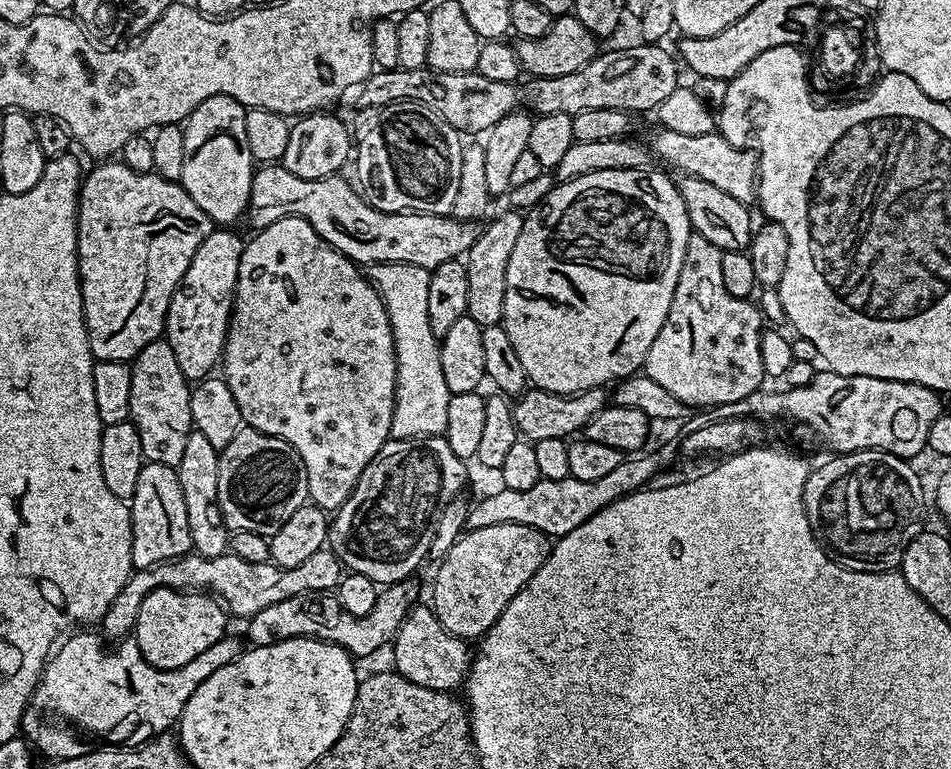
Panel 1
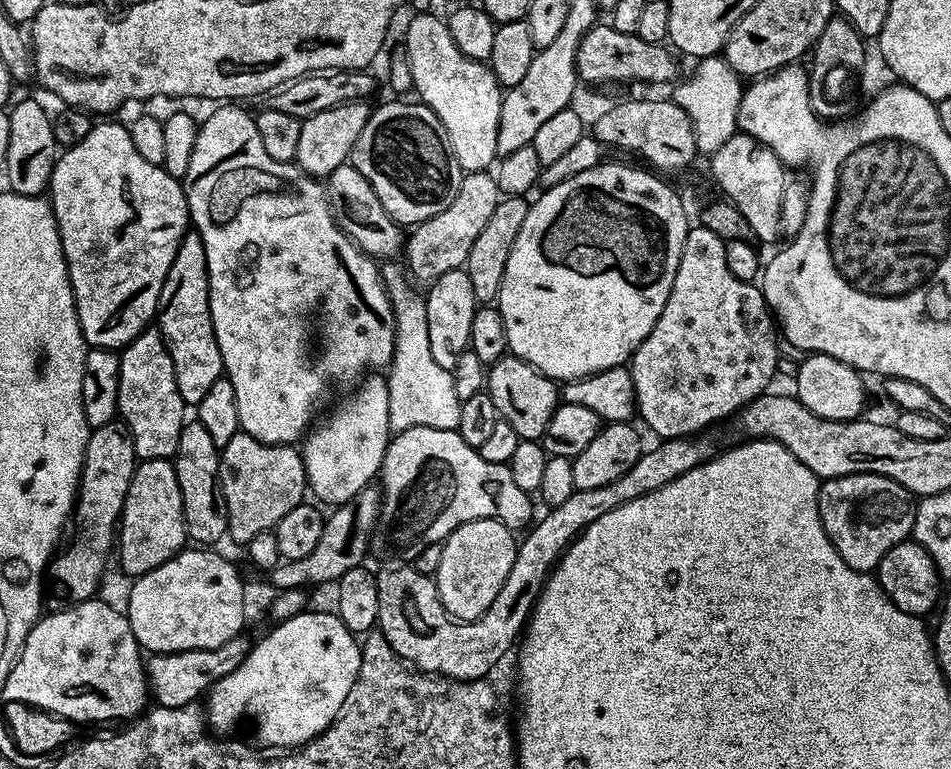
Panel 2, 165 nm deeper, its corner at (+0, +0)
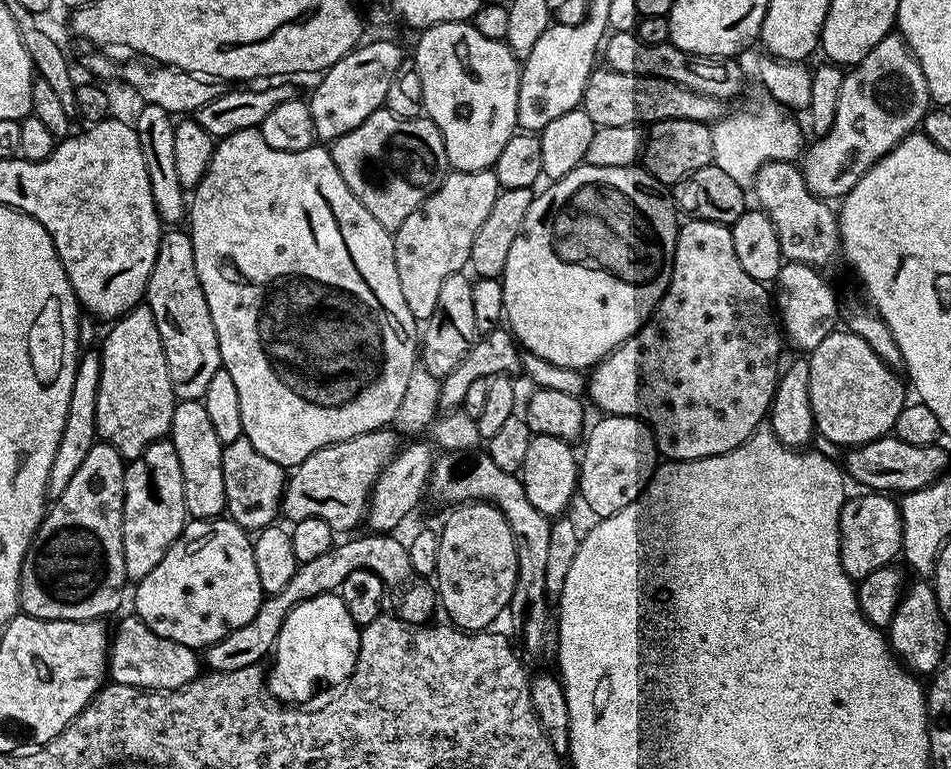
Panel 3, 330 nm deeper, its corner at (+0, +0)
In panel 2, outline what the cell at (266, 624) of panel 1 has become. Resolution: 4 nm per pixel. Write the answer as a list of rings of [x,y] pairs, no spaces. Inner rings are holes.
[[[241,634],[230,638],[230,642],[214,650],[157,652],[149,655],[146,660],[146,671],[151,699],[161,708],[177,708],[197,703],[201,697],[212,691],[212,687],[218,681],[226,678],[226,674],[234,674],[234,670],[242,666],[250,647],[250,640],[246,637],[247,635]]]

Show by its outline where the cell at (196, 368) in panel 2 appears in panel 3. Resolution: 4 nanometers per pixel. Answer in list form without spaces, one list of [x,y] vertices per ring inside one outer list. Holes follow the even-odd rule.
[[[165,231],[161,235],[158,256],[154,258],[154,270],[150,270],[146,302],[154,314],[154,322],[158,322],[158,334],[162,334],[162,350],[166,350],[166,366],[170,370],[177,401],[203,400],[210,378],[214,378],[222,365],[214,322],[210,318],[210,306],[206,306],[206,294],[202,294],[202,282],[198,282],[198,270],[194,266],[194,246],[187,231]]]

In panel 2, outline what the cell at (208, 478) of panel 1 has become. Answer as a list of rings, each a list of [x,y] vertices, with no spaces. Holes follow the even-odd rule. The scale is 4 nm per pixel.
[[[198,422],[185,423],[182,434],[178,438],[178,450],[174,457],[178,486],[182,490],[182,510],[184,511],[184,531],[189,541],[200,546],[216,546],[220,539],[228,536],[228,511],[226,498],[220,489],[220,449],[216,447],[214,438],[206,426]]]

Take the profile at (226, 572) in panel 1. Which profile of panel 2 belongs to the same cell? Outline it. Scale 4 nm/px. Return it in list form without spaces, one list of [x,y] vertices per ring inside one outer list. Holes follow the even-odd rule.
[[[376,486],[364,488],[346,503],[333,507],[327,513],[322,539],[318,541],[318,546],[314,546],[312,553],[306,554],[306,558],[281,562],[271,569],[273,589],[297,590],[296,588],[304,588],[307,584],[335,585],[342,574],[346,574],[346,570],[354,570],[365,563],[364,555],[368,552],[368,543],[372,540],[372,531],[376,528],[379,516],[381,519],[382,492]]]

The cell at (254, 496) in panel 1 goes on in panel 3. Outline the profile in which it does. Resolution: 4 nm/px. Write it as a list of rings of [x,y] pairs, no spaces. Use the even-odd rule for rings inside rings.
[[[243,435],[224,445],[222,478],[226,478],[226,512],[238,527],[259,530],[281,515],[286,470],[278,462],[270,462],[270,458],[258,454]]]

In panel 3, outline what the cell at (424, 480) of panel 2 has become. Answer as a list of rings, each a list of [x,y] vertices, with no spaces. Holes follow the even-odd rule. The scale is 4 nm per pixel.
[[[469,450],[466,452],[444,452],[435,457],[432,466],[434,488],[448,506],[457,502],[491,502],[506,518],[517,538],[516,551],[520,557],[516,565],[516,585],[512,601],[507,611],[520,623],[520,640],[524,643],[522,656],[525,661],[536,664],[556,664],[556,643],[558,642],[557,617],[548,605],[546,592],[546,557],[549,552],[551,523],[549,517],[537,510],[526,498],[526,490],[519,475],[494,466],[487,451]]]

